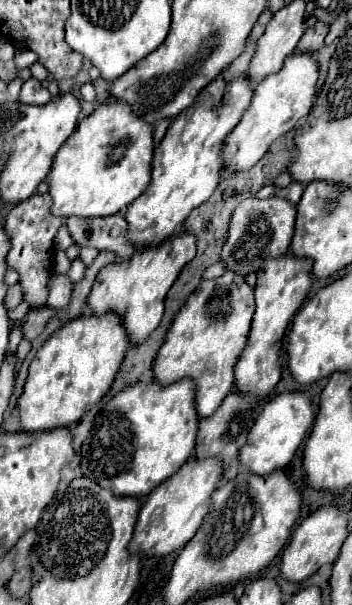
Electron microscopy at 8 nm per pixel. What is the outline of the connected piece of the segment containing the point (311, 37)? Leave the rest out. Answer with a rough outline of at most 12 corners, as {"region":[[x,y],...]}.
{"region":[[318,20],[306,28],[296,50],[318,52],[328,34],[328,24]]}

